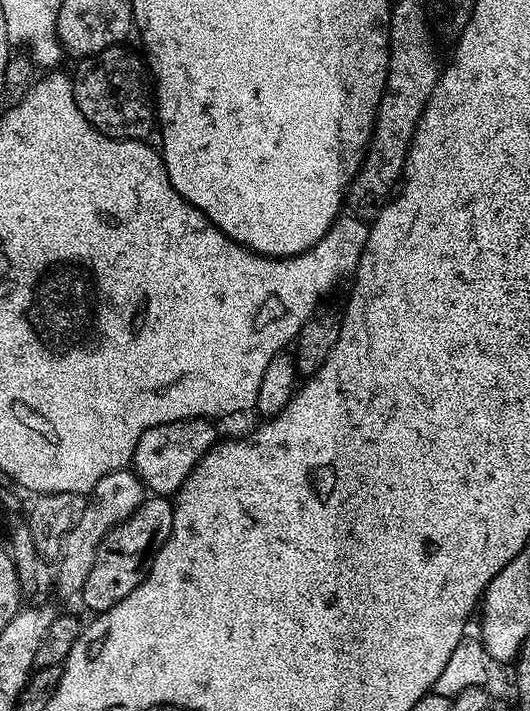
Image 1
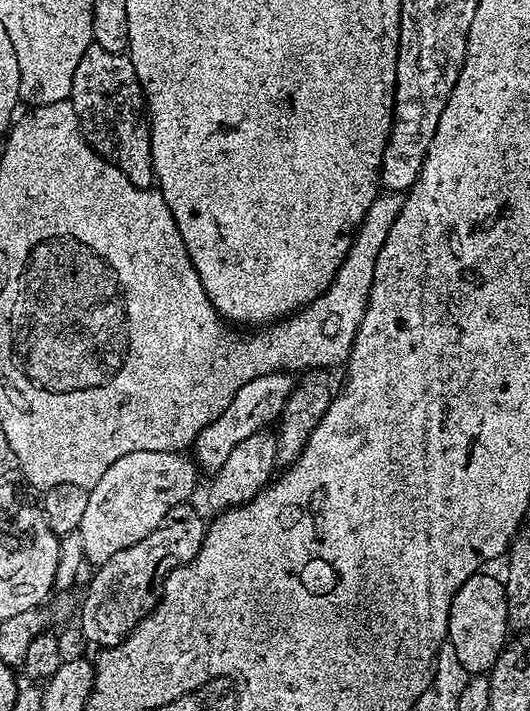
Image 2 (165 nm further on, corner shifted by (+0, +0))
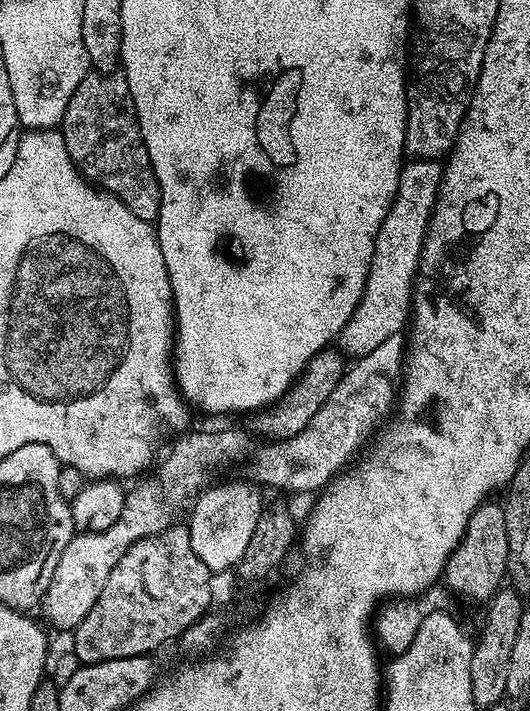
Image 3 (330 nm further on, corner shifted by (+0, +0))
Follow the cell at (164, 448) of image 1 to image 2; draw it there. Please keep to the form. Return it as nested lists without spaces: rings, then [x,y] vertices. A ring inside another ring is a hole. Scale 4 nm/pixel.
[[[275,372],[274,374],[262,374],[262,378],[254,378],[254,382],[246,382],[238,394],[228,401],[228,409],[221,416],[214,418],[209,425],[200,429],[196,435],[196,441],[191,445],[190,452],[197,465],[204,468],[208,474],[214,474],[226,462],[226,457],[234,451],[234,446],[250,434],[265,431],[266,426],[277,423],[286,406],[286,398],[290,398],[294,380],[287,372]]]

